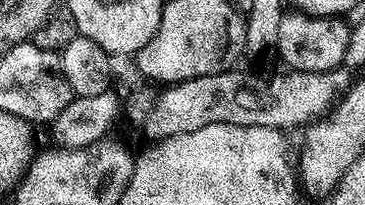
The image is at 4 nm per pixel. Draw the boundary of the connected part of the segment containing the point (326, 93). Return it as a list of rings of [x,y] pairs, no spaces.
[[[232,68],[225,72],[217,72],[209,76],[197,76],[184,82],[168,85],[158,94],[155,90],[135,90],[125,98],[125,114],[137,122],[151,140],[172,138],[177,134],[188,134],[197,128],[205,128],[210,122],[213,124],[233,124],[234,126],[272,126],[274,130],[288,132],[294,126],[306,127],[316,118],[320,117],[336,99],[336,96],[346,91],[349,86],[348,71],[340,68],[330,70],[324,74],[317,72],[290,71],[291,98],[278,98],[261,79],[255,74],[246,74],[240,68]]]

